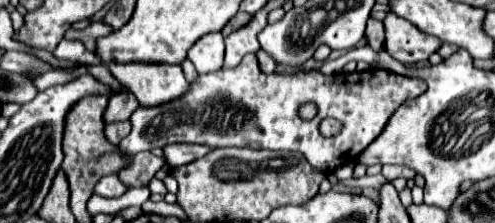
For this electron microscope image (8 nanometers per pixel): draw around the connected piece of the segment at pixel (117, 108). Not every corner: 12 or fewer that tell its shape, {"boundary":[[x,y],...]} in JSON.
{"boundary":[[133,93],[113,95],[105,121],[123,121],[139,107]]}

